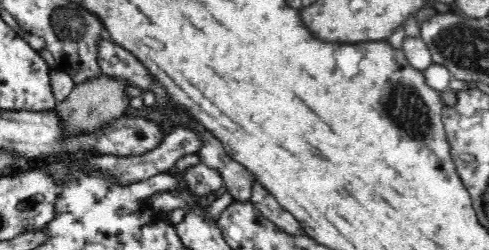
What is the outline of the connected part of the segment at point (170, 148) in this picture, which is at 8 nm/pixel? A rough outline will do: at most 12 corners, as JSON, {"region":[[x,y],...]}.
{"region":[[177,123],[140,155],[101,154],[91,163],[123,181],[171,172],[195,154],[198,134]]}

